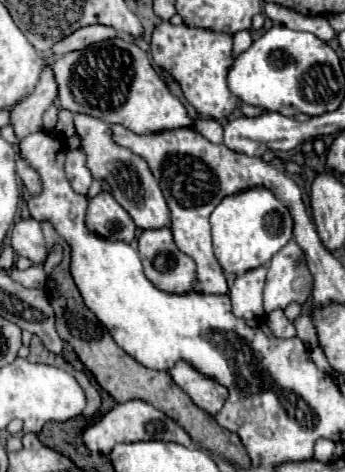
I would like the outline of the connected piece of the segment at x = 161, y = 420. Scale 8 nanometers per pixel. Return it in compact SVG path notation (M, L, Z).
M128 400L124 404L114 406L100 422L86 428L82 438L84 438L84 444L88 446L88 450L94 454L110 454L112 448L120 442L142 442L142 440L176 442L176 444L182 444L186 448L192 446L190 436L174 420L170 420L164 412L160 412L158 408L154 408L142 400Z

